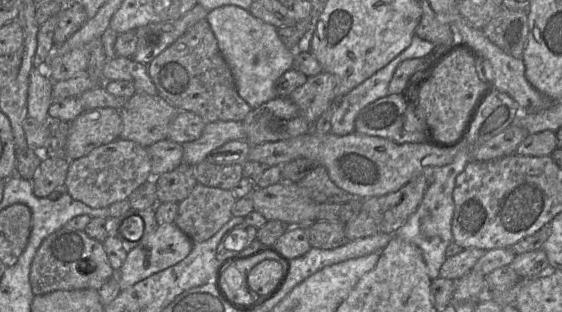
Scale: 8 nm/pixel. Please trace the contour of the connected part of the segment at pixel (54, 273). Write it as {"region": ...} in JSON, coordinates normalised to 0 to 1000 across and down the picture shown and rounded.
{"region":[[[114,728],[75,776],[55,846],[52,901],[62,949],[110,929],[176,929],[205,872],[181,776],[158,760],[149,737]]]}

